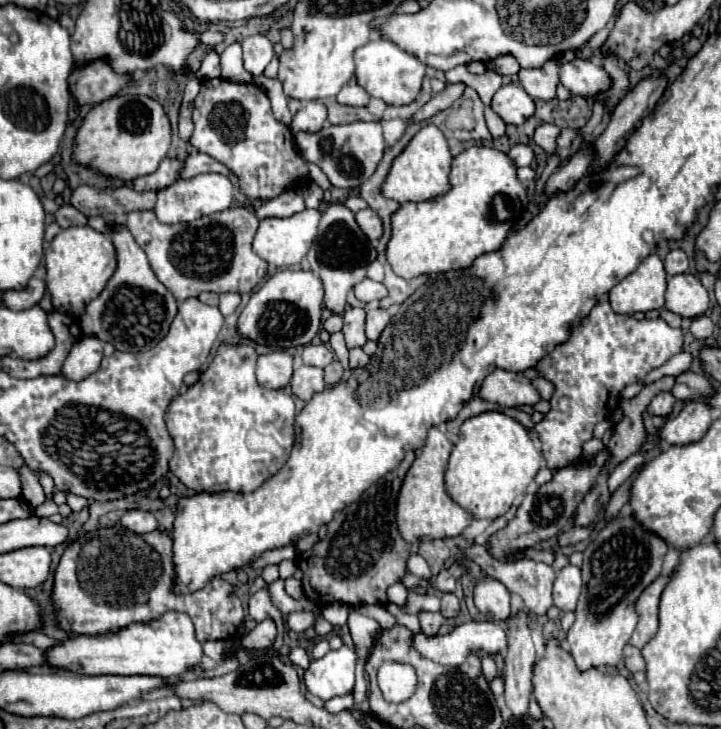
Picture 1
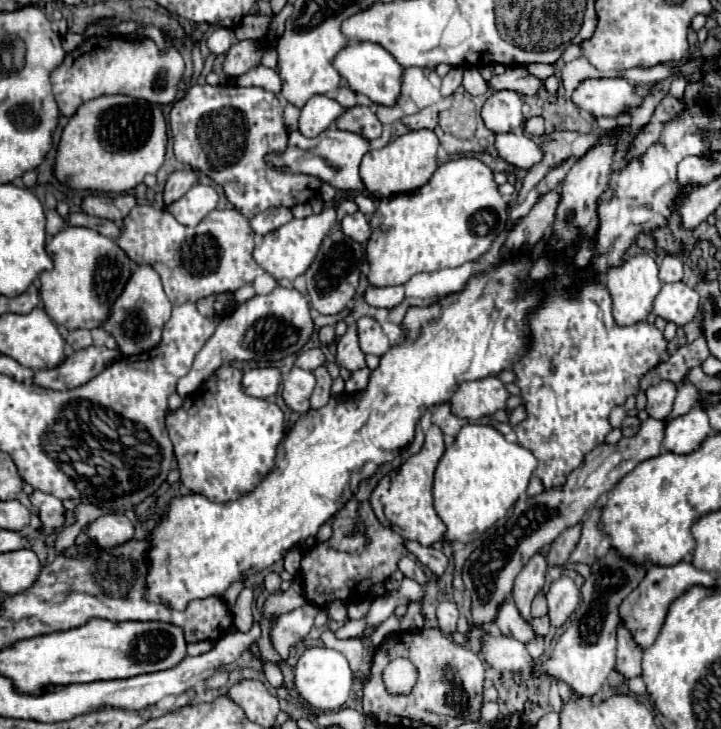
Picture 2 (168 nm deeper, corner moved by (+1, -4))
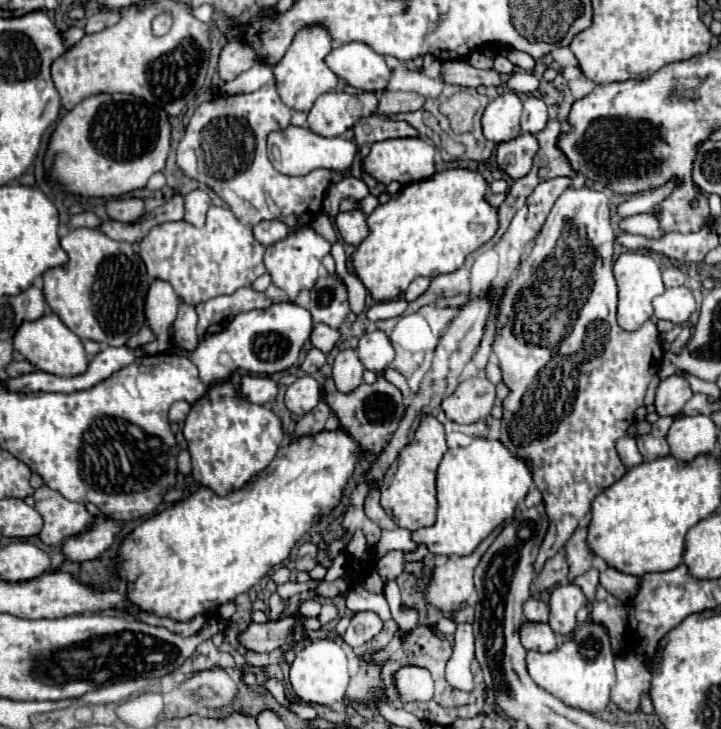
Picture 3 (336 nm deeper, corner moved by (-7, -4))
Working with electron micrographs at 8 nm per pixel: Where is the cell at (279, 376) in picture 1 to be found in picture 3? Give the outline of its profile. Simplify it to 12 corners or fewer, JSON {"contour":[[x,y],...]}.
{"contour":[[244,375],[240,397],[266,405],[278,385],[270,377]]}

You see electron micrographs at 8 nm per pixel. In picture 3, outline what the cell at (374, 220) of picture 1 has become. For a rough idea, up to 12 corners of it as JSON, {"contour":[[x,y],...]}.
{"contour":[[346,211],[336,215],[344,243],[358,245],[368,235],[366,215]]}

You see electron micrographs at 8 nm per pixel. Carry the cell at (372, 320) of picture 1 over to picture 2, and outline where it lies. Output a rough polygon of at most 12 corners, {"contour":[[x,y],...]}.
{"contour":[[360,317],[360,349],[372,355],[390,347],[382,325],[372,317]]}

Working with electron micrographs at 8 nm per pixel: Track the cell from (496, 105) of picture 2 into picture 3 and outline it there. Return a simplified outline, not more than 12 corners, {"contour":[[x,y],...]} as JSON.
{"contour":[[506,91],[482,115],[484,137],[506,143],[520,135],[522,101]]}

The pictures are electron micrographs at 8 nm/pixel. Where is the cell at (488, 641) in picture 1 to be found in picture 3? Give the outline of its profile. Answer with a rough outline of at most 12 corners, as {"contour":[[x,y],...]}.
{"contour":[[582,623],[526,665],[540,689],[600,713],[616,681],[604,625]]}

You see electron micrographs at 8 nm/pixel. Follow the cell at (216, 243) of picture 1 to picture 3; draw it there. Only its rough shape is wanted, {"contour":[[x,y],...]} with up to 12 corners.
{"contour":[[230,209],[206,225],[156,225],[140,243],[152,279],[188,305],[250,287],[264,247]]}

